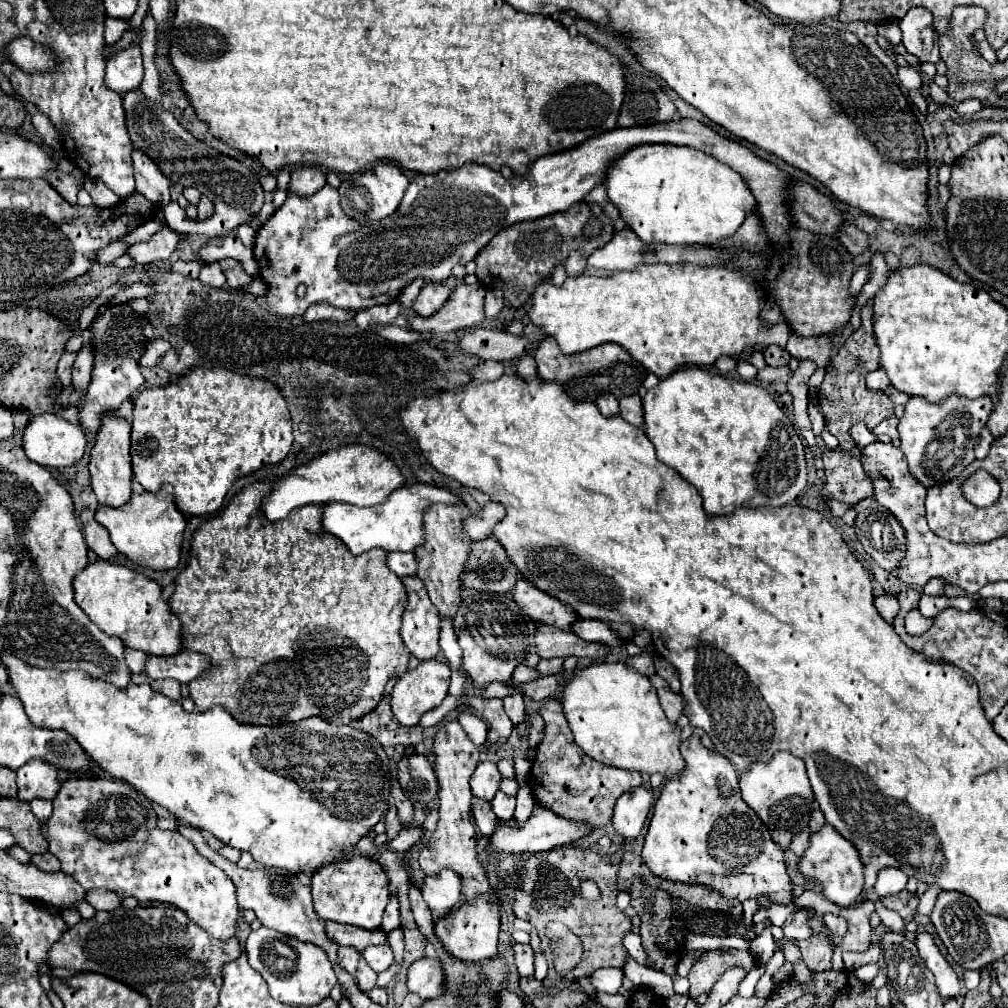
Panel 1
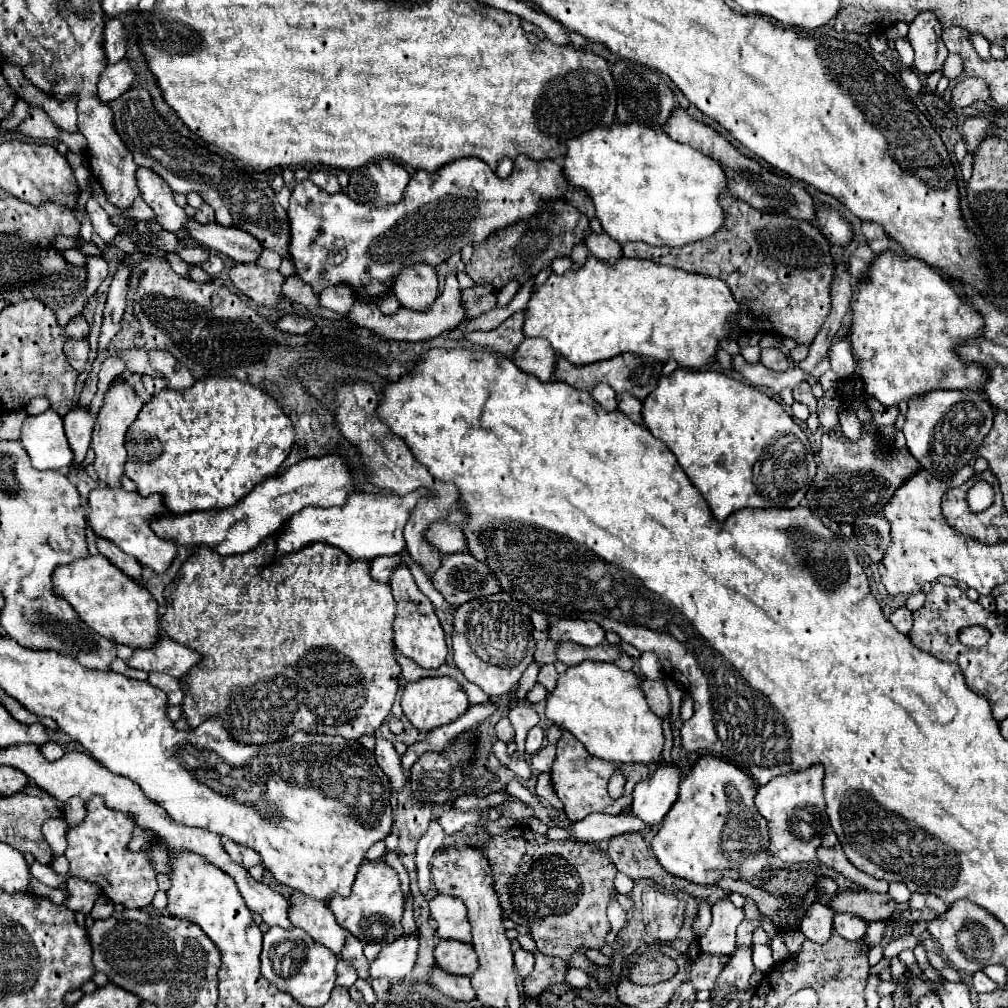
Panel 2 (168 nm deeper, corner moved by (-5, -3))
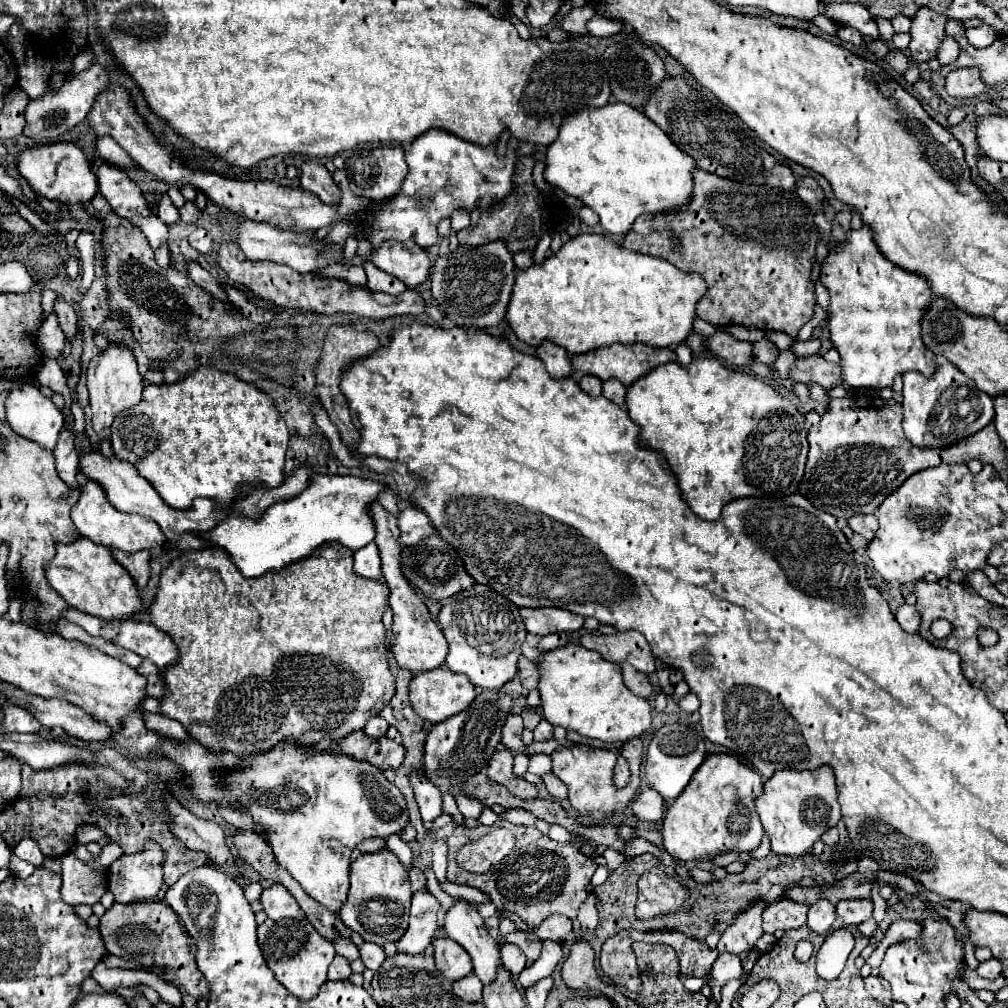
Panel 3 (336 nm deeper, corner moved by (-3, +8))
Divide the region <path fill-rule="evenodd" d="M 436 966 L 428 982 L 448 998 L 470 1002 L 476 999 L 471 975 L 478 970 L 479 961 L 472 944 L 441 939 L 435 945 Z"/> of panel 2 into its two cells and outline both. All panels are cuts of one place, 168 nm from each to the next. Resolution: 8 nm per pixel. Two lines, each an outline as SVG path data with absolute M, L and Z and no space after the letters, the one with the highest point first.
M441 939L435 945L436 966L451 974L470 976L478 970L479 961L472 944Z
M434 966L428 982L448 998L453 1000L470 1002L476 999L476 992L473 991L470 976L456 975L441 970Z

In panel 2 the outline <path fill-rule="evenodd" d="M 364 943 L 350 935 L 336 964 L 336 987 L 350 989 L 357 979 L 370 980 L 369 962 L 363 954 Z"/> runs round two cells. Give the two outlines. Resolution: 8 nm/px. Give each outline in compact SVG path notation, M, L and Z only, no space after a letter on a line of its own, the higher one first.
M350 935L339 957L354 967L355 971L357 971L358 979L369 981L370 966L367 961L368 959L365 958L365 954L363 954L363 947L364 943L361 943L355 936Z
M338 957L336 964L336 987L350 989L354 987L354 982L358 979L357 971L343 958Z

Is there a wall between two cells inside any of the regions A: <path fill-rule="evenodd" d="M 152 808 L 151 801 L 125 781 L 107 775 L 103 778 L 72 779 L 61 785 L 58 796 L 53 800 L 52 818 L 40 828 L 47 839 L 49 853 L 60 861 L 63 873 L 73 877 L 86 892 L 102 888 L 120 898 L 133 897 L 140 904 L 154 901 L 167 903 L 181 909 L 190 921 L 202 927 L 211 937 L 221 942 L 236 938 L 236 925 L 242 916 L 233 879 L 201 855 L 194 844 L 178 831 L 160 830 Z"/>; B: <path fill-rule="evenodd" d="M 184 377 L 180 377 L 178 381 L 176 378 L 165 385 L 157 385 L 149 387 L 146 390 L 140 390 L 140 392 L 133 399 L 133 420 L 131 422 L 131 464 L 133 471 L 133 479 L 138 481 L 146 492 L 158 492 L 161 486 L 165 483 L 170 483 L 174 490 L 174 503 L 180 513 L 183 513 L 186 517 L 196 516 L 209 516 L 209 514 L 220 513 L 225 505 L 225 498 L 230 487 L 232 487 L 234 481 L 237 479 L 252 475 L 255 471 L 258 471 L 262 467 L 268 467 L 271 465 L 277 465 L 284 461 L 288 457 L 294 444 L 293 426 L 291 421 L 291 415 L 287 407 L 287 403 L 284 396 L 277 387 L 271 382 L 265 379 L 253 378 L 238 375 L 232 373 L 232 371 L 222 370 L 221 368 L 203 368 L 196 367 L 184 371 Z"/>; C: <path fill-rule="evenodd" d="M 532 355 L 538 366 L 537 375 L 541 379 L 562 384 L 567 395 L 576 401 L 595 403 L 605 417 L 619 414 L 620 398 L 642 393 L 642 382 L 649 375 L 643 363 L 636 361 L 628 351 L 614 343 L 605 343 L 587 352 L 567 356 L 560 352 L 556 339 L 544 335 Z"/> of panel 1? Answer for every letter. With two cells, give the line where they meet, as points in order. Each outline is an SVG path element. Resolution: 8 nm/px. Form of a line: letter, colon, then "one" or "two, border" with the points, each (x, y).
A: one
B: one
C: two, border (617, 400), (611, 393), (606, 393), (598, 396), (595, 402)

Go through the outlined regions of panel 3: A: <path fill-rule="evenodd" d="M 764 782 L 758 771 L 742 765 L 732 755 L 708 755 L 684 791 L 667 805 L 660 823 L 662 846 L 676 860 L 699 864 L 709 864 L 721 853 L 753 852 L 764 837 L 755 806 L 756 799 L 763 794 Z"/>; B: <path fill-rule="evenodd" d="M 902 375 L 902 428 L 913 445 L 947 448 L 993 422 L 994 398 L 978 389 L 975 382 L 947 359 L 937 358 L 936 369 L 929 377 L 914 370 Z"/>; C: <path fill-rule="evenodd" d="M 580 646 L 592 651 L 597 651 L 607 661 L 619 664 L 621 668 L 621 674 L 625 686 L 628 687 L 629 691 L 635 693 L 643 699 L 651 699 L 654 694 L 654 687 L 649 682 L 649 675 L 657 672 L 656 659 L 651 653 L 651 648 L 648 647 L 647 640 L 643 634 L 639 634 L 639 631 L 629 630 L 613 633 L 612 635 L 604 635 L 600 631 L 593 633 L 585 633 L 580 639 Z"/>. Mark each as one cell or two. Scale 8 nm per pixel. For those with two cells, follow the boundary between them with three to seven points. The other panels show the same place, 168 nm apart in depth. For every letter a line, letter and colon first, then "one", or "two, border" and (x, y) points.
A: one
B: one
C: two, border (619, 664), (621, 662), (628, 662), (647, 676)

